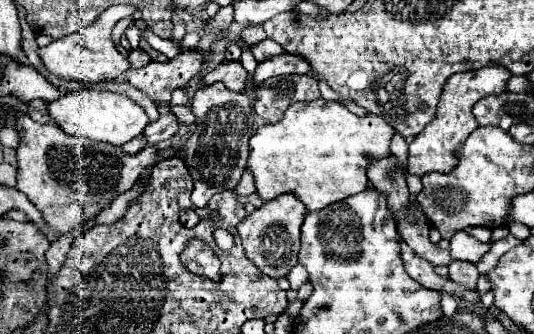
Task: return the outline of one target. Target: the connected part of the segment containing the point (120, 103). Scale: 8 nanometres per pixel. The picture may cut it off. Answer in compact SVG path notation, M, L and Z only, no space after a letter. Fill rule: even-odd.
M89 88L69 92L69 94L57 98L55 102L49 102L47 110L57 120L59 128L63 132L73 134L73 136L87 136L91 140L109 142L115 146L123 146L131 138L139 136L145 130L145 126L149 124L145 110L139 104L135 104L131 98L111 94L111 92L97 92L97 90L89 90Z

